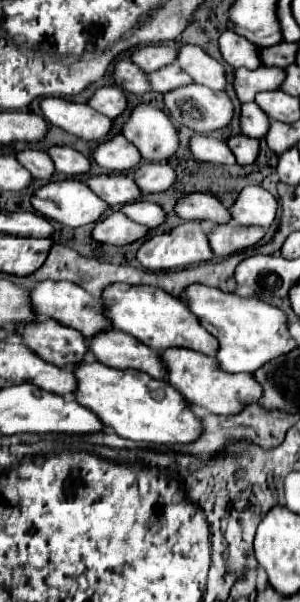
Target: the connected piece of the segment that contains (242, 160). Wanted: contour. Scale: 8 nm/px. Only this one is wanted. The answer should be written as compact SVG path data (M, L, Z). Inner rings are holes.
M233 135L233 137L229 137L227 145L233 151L239 165L249 165L257 159L257 153L259 153L259 141L257 139L251 139L247 135Z

